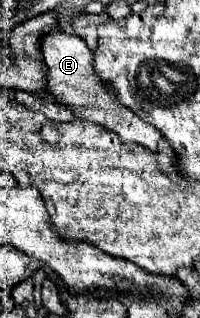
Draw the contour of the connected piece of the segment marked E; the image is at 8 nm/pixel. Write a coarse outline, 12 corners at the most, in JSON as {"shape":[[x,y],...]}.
{"shape":[[72,33],[40,39],[46,93],[76,119],[156,151],[158,129],[96,81]]}

